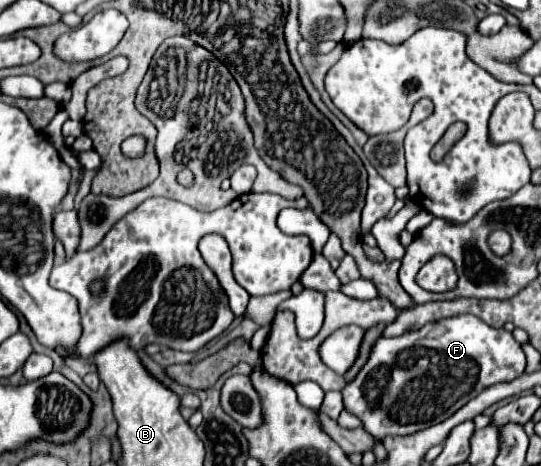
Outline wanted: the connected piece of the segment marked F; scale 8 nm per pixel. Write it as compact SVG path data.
M461 314L457 318L443 318L439 322L429 322L421 330L397 336L397 338L379 338L373 346L373 352L357 374L343 390L345 410L357 416L363 422L363 428L375 438L383 440L385 436L407 436L419 430L425 430L433 424L447 420L471 398L481 394L485 388L511 382L521 376L525 370L525 352L513 334L507 330L497 330L481 322L477 316Z

